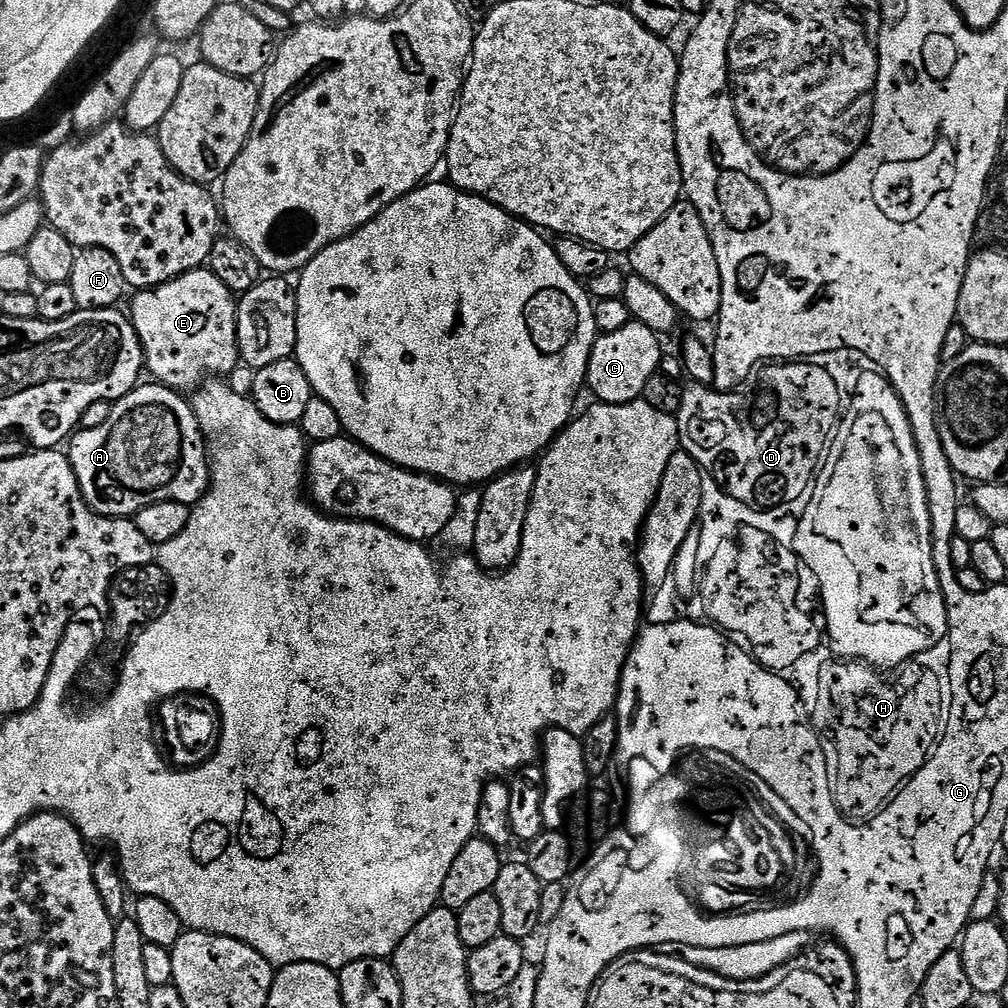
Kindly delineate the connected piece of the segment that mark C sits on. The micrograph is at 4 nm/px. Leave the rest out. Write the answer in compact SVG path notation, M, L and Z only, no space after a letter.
M635 322L622 326L622 330L614 330L614 334L597 335L588 363L587 391L592 391L601 404L629 404L641 399L646 390L646 382L650 382L650 378L660 370L660 340L661 337L654 330L650 330L650 326Z

